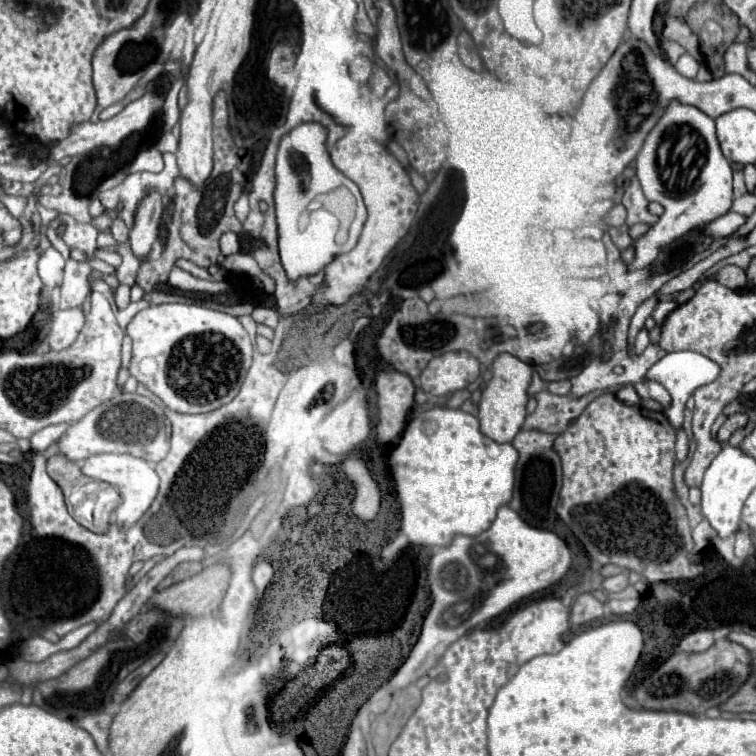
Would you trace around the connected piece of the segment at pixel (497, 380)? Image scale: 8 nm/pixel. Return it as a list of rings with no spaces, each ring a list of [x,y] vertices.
[[[502,352],[496,356],[496,360],[492,364],[492,374],[494,374],[492,380],[482,390],[482,400],[478,404],[478,420],[480,420],[480,430],[488,438],[504,444],[504,442],[512,442],[524,424],[526,402],[528,402],[526,390],[532,382],[534,366],[508,352]]]

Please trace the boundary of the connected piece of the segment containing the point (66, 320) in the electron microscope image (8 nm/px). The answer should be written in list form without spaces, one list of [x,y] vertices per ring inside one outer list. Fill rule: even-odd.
[[[80,308],[62,310],[54,318],[52,328],[50,328],[50,336],[48,336],[50,338],[50,342],[48,342],[50,350],[58,352],[58,350],[68,348],[76,340],[82,326],[84,326],[84,314]]]

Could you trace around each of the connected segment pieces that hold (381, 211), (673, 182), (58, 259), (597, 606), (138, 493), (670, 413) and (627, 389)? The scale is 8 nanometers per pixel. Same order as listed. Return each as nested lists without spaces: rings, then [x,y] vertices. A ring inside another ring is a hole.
[[[336,144],[330,148],[330,152],[334,166],[358,184],[364,196],[364,204],[368,208],[368,220],[356,248],[348,254],[336,256],[334,262],[326,266],[326,286],[322,290],[316,290],[314,298],[318,304],[314,310],[322,310],[326,302],[344,304],[352,294],[364,288],[366,280],[380,268],[388,252],[408,234],[420,202],[420,196],[410,184],[408,172],[382,144]]]
[[[680,100],[668,104],[666,112],[648,134],[636,158],[636,176],[646,198],[664,206],[664,214],[636,240],[634,266],[652,264],[664,246],[674,242],[678,236],[724,216],[734,202],[732,168],[718,146],[714,120]]]
[[[48,248],[38,260],[38,274],[44,286],[54,288],[58,274],[64,272],[64,266],[66,266],[66,260],[62,258],[62,254],[56,248]]]
[[[582,594],[572,604],[570,622],[574,626],[582,626],[582,624],[588,624],[588,622],[600,618],[602,614],[604,614],[604,604],[598,602],[592,594]]]
[[[130,454],[90,456],[82,462],[82,474],[92,478],[92,480],[102,480],[106,484],[114,484],[114,488],[118,488],[122,502],[116,508],[116,526],[124,528],[124,530],[142,518],[142,514],[150,508],[150,504],[154,502],[154,498],[158,494],[158,474],[154,472],[154,468],[146,460],[130,456]]]
[[[684,350],[667,353],[648,370],[648,374],[650,374],[650,380],[660,382],[660,384],[670,392],[670,396],[672,396],[672,404],[670,404],[670,408],[664,410],[664,414],[666,414],[666,418],[670,420],[670,424],[678,430],[678,428],[682,428],[682,420],[684,420],[684,404],[686,404],[688,396],[690,396],[696,388],[700,388],[700,386],[704,386],[704,384],[716,380],[718,374],[720,374],[720,368],[718,368],[718,364],[714,364],[710,358],[706,358],[706,356],[698,354],[698,352]]]
[[[632,384],[628,386],[622,386],[620,390],[616,390],[616,398],[622,402],[622,404],[630,404],[630,406],[640,406],[642,404],[642,398],[638,396],[636,388]]]

